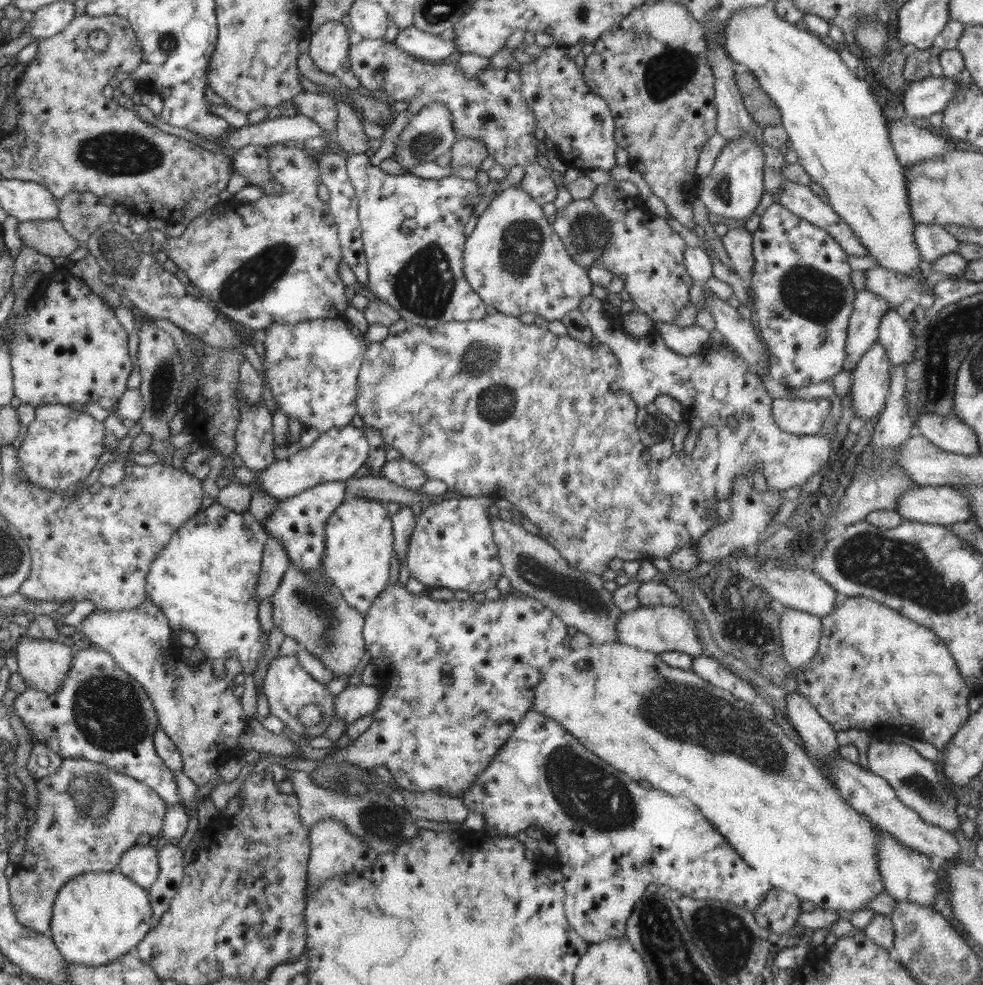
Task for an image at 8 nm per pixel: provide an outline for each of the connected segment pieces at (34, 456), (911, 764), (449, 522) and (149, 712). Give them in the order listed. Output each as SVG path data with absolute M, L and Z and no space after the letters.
M61 404L35 407L34 420L28 425L27 434L17 448L21 477L34 486L48 491L76 490L84 482L100 458L105 455L103 422L85 411L78 411Z
M877 739L869 744L867 758L868 769L888 782L900 802L915 810L922 820L952 834L962 831L960 819L967 814L957 810L956 788L945 780L945 776L938 774L935 762L925 759L912 746L900 741L886 743Z
M490 497L450 498L438 504L428 506L426 510L417 510L416 527L410 535L406 563L410 576L421 582L426 588L442 586L452 591L467 590L470 593L485 592L497 586L502 574L502 564L498 557L497 543L493 542L493 530L490 526L491 506L494 499Z
M87 646L73 654L72 664L62 686L53 693L27 688L18 693L12 708L32 734L32 740L47 746L63 759L88 760L106 766L116 773L125 774L147 784L168 805L180 805L180 797L173 770L166 767L156 752L153 734L159 728L157 714L144 687L122 670L111 654L95 646Z

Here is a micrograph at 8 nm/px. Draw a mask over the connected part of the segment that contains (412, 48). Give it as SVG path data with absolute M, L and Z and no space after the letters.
M414 26L399 29L399 31L394 40L395 46L421 61L446 62L453 54L460 55L454 40L444 41L437 35L423 32Z

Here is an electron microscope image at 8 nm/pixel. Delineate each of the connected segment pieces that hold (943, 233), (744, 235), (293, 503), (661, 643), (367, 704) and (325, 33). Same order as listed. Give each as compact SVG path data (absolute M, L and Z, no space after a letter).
M917 223L913 235L921 258L930 263L942 255L956 253L961 247L961 241L954 238L945 229L945 226L940 224L923 225Z
M745 228L730 229L727 236L722 236L724 248L730 257L733 271L744 282L744 288L750 290L751 270L754 266L751 232Z
M334 481L304 490L292 498L280 499L276 512L264 522L264 530L268 536L277 538L283 544L291 565L306 574L321 572L323 571L322 553L325 546L324 526L330 514L344 503L345 496L345 481Z
M640 605L636 610L623 612L617 619L618 643L651 653L676 651L689 654L691 657L702 655L702 647L696 635L696 623L690 613L680 606Z
M361 683L356 686L347 686L335 696L336 721L340 718L343 724L348 725L374 712L379 705L379 691L375 685Z
M341 21L322 24L318 32L310 33L309 58L314 61L318 71L334 75L349 59L349 33Z

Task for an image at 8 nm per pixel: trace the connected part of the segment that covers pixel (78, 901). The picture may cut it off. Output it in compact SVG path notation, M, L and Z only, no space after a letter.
M116 871L77 874L58 890L50 925L50 937L68 963L78 966L106 966L116 958L133 952L151 930L153 914L147 889Z

